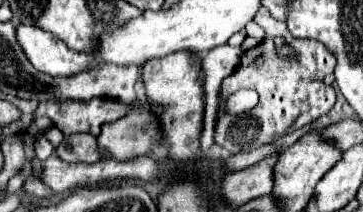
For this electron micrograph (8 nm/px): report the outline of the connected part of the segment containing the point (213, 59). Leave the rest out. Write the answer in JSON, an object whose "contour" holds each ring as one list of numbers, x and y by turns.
{"contour":[[221,45,213,51,209,51,203,57,203,89,205,89,205,117,203,117,203,133,201,133,201,151,207,153,207,149,213,145,213,133,215,133,215,121,217,121,217,107,219,107,219,93,221,93,221,81,233,73,237,63,241,61,243,49]]}

